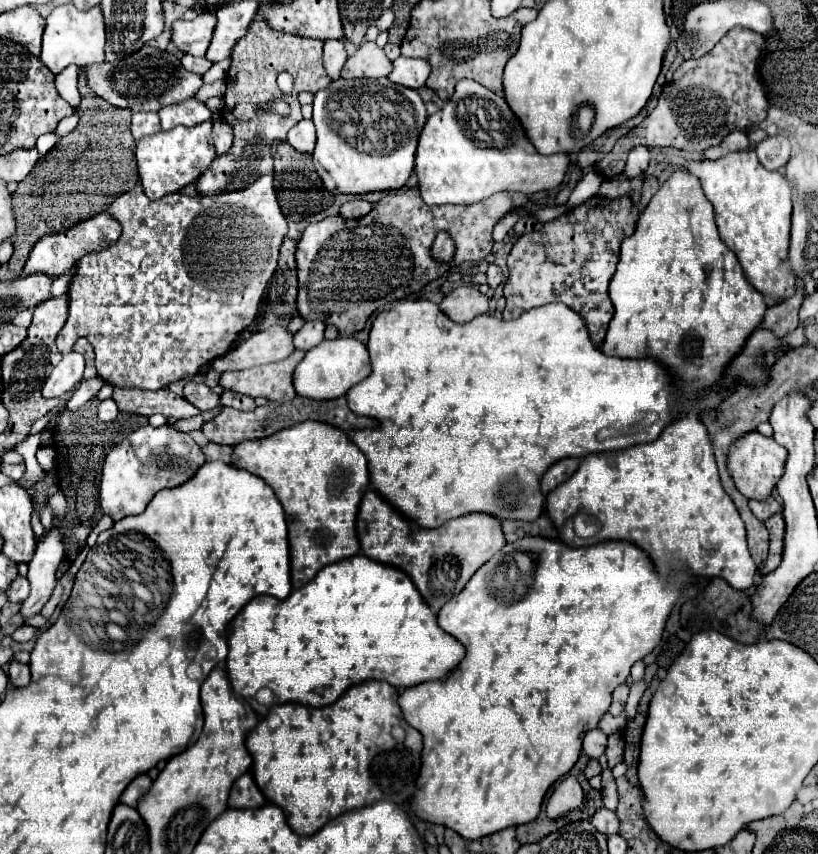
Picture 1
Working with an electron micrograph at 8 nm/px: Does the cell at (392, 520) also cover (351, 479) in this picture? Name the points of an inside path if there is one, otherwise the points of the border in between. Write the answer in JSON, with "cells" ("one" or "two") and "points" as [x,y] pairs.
{"cells":"two","points":[[360,553],[361,545],[356,531],[356,519],[358,516],[359,506],[363,494],[365,494],[365,492],[371,488]]}

